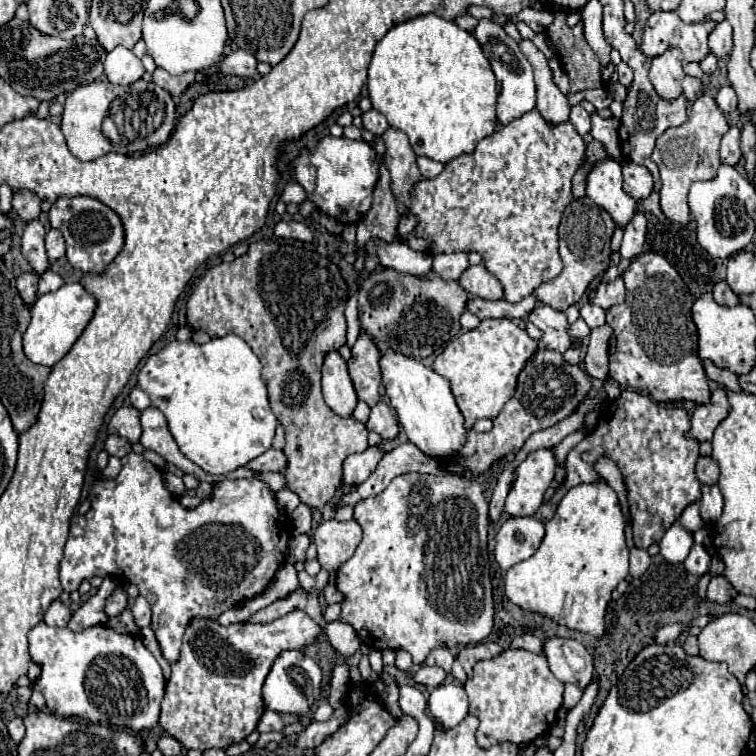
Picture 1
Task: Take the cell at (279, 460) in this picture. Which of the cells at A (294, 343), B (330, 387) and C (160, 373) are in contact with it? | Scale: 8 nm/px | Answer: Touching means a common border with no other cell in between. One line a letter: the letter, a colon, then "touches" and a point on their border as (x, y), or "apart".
A: touches (285, 460)
B: apart
C: touches (258, 456)

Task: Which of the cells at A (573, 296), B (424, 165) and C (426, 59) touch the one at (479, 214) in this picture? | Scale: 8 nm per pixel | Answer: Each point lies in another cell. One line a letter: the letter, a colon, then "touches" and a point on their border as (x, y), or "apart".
A: touches (558, 250)
B: touches (435, 176)
C: touches (472, 150)

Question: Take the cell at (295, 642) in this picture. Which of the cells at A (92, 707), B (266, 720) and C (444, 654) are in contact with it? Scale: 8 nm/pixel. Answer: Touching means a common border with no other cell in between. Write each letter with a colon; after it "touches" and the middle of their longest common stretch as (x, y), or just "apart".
A: touches (160, 704)
B: touches (259, 719)
C: apart

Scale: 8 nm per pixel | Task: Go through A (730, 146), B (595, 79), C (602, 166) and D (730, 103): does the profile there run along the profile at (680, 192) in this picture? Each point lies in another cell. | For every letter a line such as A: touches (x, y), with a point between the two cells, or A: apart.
A: touches (720, 146)
B: apart
C: apart
D: touches (718, 106)

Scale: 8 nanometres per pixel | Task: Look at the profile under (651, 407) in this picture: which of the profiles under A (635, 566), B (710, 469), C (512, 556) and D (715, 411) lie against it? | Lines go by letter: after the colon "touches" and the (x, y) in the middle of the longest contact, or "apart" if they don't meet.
A: touches (640, 547)
B: touches (695, 472)
C: touches (538, 520)
D: touches (688, 430)

